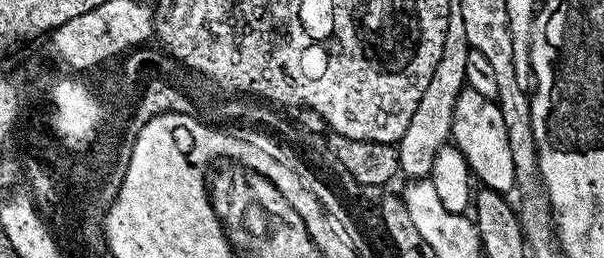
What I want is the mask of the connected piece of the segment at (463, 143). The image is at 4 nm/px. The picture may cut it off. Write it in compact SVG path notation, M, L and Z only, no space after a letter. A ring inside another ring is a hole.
M466 86L455 101L452 142L463 153L472 178L481 182L482 188L509 193L517 186L515 160L511 157L511 141L507 141L507 125L503 113L494 100L483 97Z

